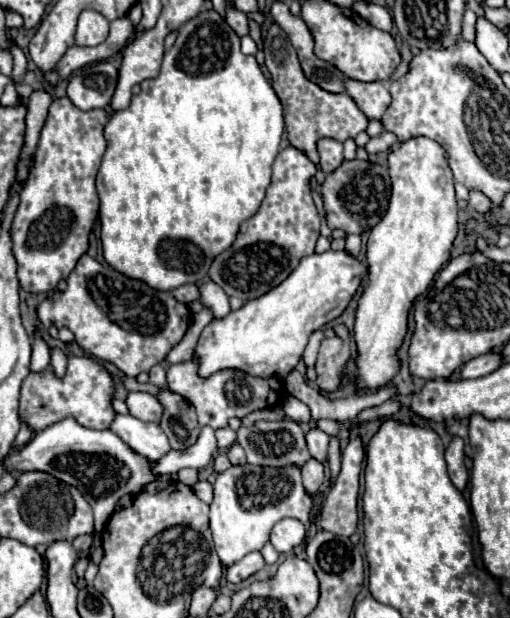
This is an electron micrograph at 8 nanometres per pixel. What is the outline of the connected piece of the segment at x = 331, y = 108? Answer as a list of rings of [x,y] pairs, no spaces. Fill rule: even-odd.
[[[276,22],[270,24],[268,34],[264,38],[264,54],[266,54],[266,68],[272,74],[272,88],[284,110],[288,140],[294,148],[302,150],[314,164],[318,164],[316,142],[320,138],[334,138],[344,142],[348,138],[356,138],[358,132],[366,130],[368,118],[348,94],[330,94],[320,86],[316,86],[314,82],[306,80],[294,46],[290,44],[286,32]]]

